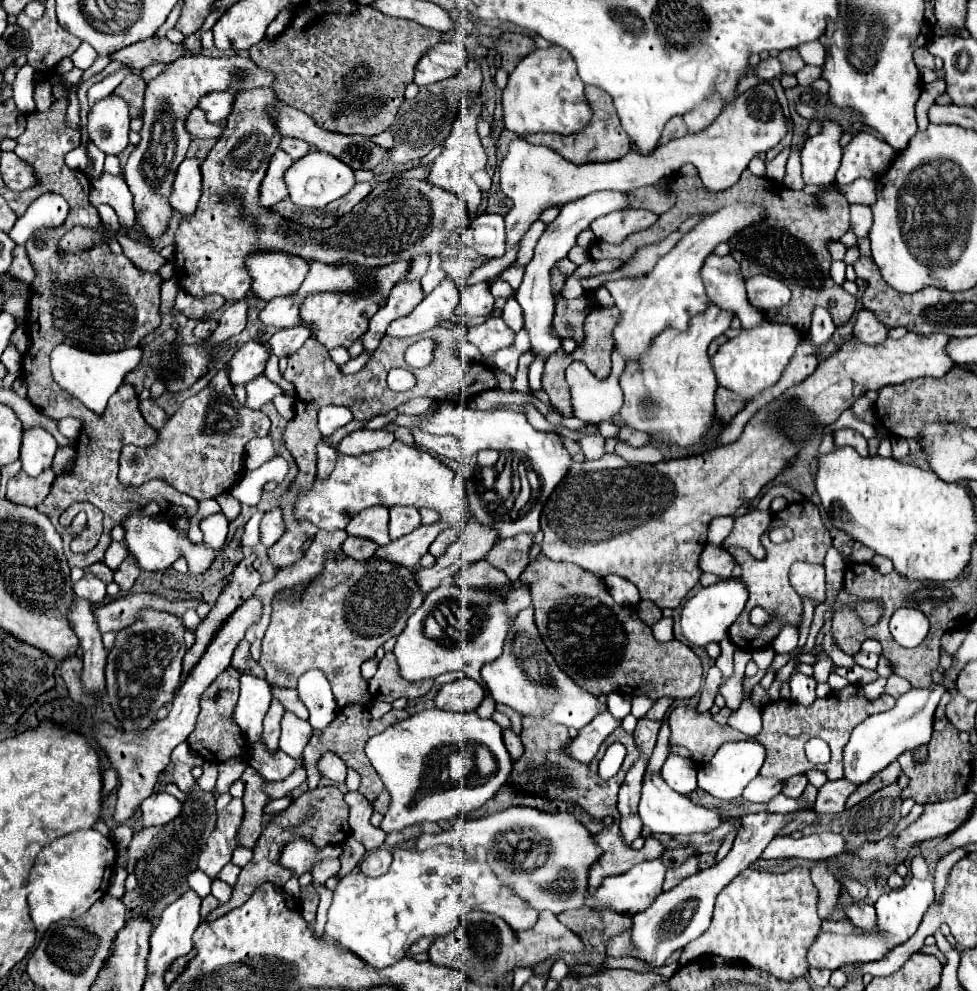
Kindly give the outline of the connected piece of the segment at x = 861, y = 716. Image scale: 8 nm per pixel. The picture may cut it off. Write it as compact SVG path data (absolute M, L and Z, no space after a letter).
M848 685L846 689L834 691L824 699L816 699L810 707L802 707L794 701L784 701L784 699L778 699L778 701L766 705L762 709L764 727L762 727L760 735L756 737L756 741L760 745L764 745L764 749L766 749L764 775L766 777L774 775L780 781L786 781L792 775L806 773L808 769L812 769L812 763L804 755L804 743L812 737L820 737L832 749L832 759L826 765L820 765L820 769L828 775L828 779L842 779L844 777L842 751L844 751L844 745L848 743L848 735L852 733L852 729L858 723L862 723L864 719L868 719L870 715L894 707L894 703L896 703L896 699L890 695L880 695L880 699L876 699L876 701L866 701L860 687Z

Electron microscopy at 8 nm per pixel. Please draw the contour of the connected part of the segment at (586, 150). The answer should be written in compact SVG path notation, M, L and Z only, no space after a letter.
M588 85L586 87L586 97L592 103L594 109L594 117L592 121L574 135L556 135L556 133L538 133L538 135L528 135L528 143L534 145L546 145L550 149L554 149L556 153L560 153L564 159L572 161L572 163L590 163L590 161L614 161L624 157L626 153L630 153L630 145L632 141L628 139L628 133L622 129L618 115L614 111L614 103L612 97L606 91L600 91L598 87Z

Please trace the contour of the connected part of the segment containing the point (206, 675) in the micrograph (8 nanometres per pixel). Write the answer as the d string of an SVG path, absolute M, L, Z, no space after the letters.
M250 597L250 599L246 599L242 603L242 607L238 607L224 621L224 625L220 625L220 629L216 631L214 639L206 647L206 651L200 657L200 661L196 663L196 667L184 677L184 683L182 683L182 687L176 693L176 699L172 703L170 715L164 721L158 721L156 725L152 725L144 735L126 733L126 731L120 731L120 729L116 729L116 727L112 727L108 723L100 723L100 725L94 727L96 741L108 753L108 757L112 761L112 767L116 767L118 777L120 777L118 803L116 803L116 811L114 811L114 821L116 823L126 823L140 809L140 803L148 795L152 795L152 789L154 789L154 783L156 783L160 771L170 763L172 749L178 743L186 741L188 735L192 733L192 727L196 727L196 717L200 713L200 695L230 665L232 653L238 647L238 643L244 639L246 629L250 625L256 625L256 621L260 621L260 617L262 617L262 601L258 597Z

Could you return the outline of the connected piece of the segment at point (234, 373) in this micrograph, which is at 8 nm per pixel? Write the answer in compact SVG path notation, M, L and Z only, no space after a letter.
M260 337L246 341L230 359L228 373L232 385L246 385L254 377L262 375L266 369L266 361L270 357L268 343L262 343Z

